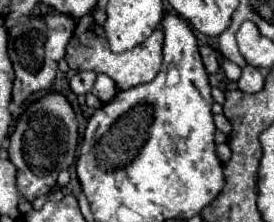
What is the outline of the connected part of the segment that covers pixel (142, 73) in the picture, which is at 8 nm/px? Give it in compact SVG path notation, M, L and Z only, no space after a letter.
M83 16L77 20L77 28L75 28L75 34L67 46L67 64L71 70L75 72L81 72L81 70L91 70L91 72L103 72L107 74L109 78L115 80L115 84L119 86L119 90L127 90L127 88L133 88L137 84L143 84L143 82L151 82L159 68L161 68L161 48L163 48L163 30L157 28L145 42L141 45L135 46L131 52L121 52L121 54L113 54L109 50L109 44L107 44L107 38L105 38L105 32L101 26L97 26L93 22L93 16Z

